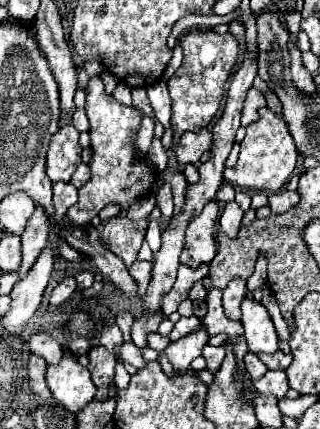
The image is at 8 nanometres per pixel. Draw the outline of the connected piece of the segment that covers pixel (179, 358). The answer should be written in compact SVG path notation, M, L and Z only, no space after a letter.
M201 322L201 326L199 326L195 332L191 332L191 334L187 334L187 336L179 338L177 342L171 342L171 344L165 348L165 354L167 354L167 358L171 360L171 364L175 366L175 370L185 372L185 370L189 368L189 364L191 364L197 356L201 356L201 350L203 350L203 346L207 344L207 340L209 340L209 332L207 332L205 324Z

